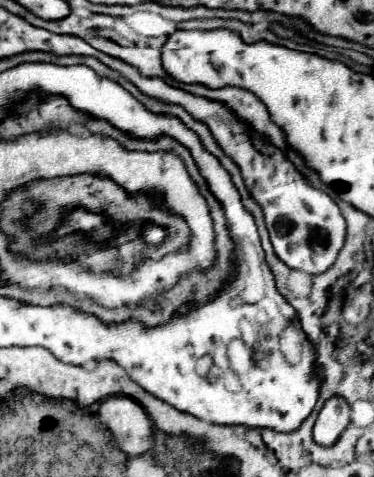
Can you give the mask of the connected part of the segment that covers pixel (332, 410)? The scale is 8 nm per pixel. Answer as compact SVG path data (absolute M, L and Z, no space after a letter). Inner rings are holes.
M332 396L324 402L324 408L320 410L316 424L314 424L314 442L322 446L332 446L342 430L350 424L350 406L344 398Z

